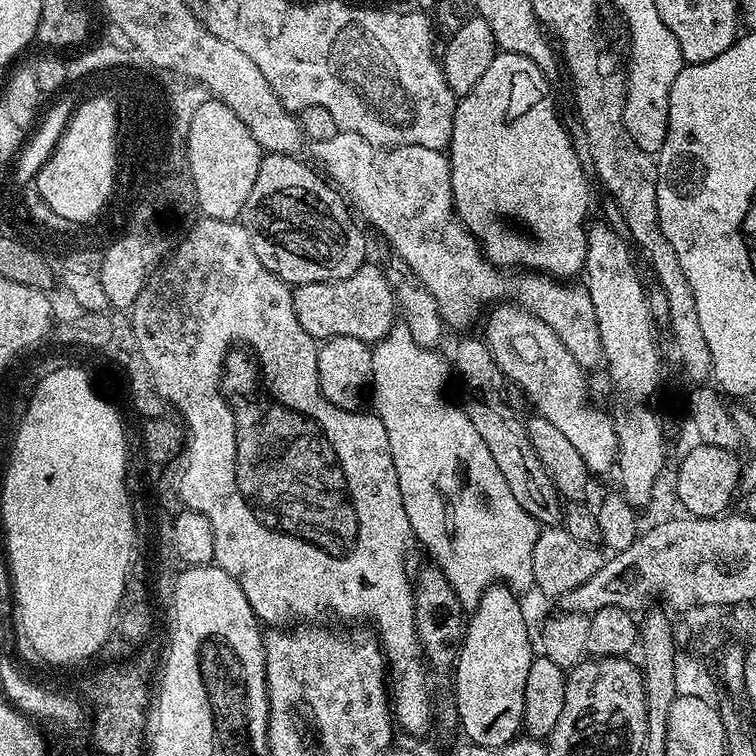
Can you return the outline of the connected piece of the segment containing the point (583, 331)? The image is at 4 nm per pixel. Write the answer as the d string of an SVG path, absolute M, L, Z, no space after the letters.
M339 130L334 134L334 138L326 138L326 142L315 142L311 147L312 156L317 160L315 163L322 169L323 175L343 193L347 203L355 209L358 216L360 211L359 219L369 229L377 228L384 235L385 242L396 251L393 252L395 259L404 260L406 266L410 266L417 282L432 296L440 317L449 329L468 328L476 319L479 321L485 311L484 304L492 306L497 302L513 300L527 308L530 314L546 322L550 330L554 330L554 334L562 338L562 346L566 346L566 350L574 354L581 368L591 370L595 364L601 363L604 351L598 334L594 302L590 302L588 289L580 282L565 282L555 276L531 270L508 271L488 261L484 257L484 249L472 237L472 231L456 217L452 205L450 166L443 151L430 150L427 146L379 148L376 144L366 142L366 138L358 134Z

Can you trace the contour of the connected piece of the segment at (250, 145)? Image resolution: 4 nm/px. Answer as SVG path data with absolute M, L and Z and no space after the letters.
M207 98L192 112L192 121L186 124L187 143L186 161L190 177L190 188L194 193L194 204L201 208L201 213L219 220L241 219L246 198L250 198L250 190L254 190L254 178L258 178L258 166L262 159L262 149L254 140L254 135L246 128L242 119L238 118L223 101L217 98Z

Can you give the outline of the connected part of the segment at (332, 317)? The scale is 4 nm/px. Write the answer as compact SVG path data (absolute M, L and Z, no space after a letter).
M372 262L358 266L358 270L354 270L354 274L345 280L295 285L292 288L292 301L294 314L302 330L306 330L306 334L310 334L317 342L345 336L364 340L372 346L376 341L386 338L398 320L396 296L392 293L384 268Z

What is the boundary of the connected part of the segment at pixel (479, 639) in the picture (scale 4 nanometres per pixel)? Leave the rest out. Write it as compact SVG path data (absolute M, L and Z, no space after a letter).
M492 585L482 594L482 598L478 602L476 608L471 609L470 619L466 624L466 631L464 634L464 643L460 646L460 653L456 655L456 662L454 665L454 688L456 684L456 692L454 691L454 699L456 702L456 719L459 727L464 727L464 732L471 743L478 746L486 746L487 748L501 748L507 744L512 743L521 735L524 727L524 707L526 706L526 674L530 674L530 666L534 659L534 651L532 652L532 644L534 648L534 640L528 637L528 620L524 617L524 612L520 609L517 593L513 589L503 585Z

